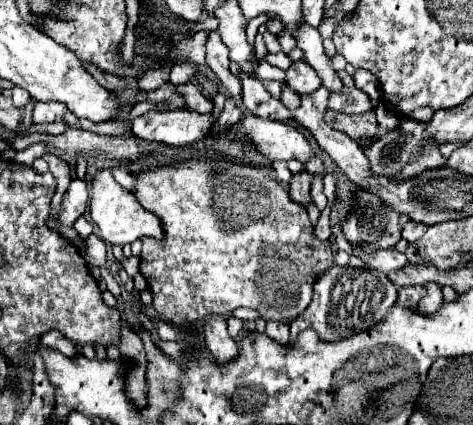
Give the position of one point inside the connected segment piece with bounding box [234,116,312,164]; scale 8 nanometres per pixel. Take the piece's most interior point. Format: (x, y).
(276, 141)

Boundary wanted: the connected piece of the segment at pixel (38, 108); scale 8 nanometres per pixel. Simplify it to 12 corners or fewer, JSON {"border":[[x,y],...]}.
{"border":[[36,102],[34,124],[62,120],[62,102]]}

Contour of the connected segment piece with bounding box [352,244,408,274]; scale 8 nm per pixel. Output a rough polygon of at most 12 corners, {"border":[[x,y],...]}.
{"border":[[352,244],[352,254],[364,264],[382,270],[398,270],[408,264],[396,248],[368,250]]}

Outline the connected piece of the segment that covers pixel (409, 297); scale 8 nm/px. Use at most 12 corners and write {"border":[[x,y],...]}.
{"border":[[400,286],[396,304],[416,308],[422,286]]}

